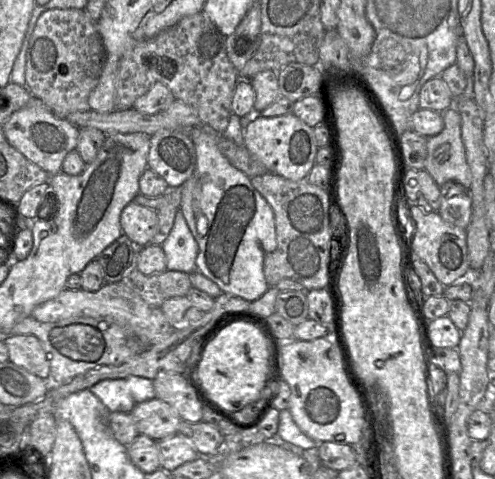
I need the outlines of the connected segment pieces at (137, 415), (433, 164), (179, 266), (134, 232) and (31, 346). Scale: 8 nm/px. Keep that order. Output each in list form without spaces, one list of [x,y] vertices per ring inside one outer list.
[[[157,397],[138,403],[130,414],[139,434],[155,441],[178,433],[178,426],[182,421],[172,406]]]
[[[456,109],[442,113],[443,130],[427,140],[424,169],[440,186],[447,181],[457,181],[471,187],[471,173],[461,137],[461,116]]]
[[[178,209],[173,227],[161,244],[165,253],[166,269],[191,274],[197,271],[198,243],[193,237],[183,213]]]
[[[131,201],[121,212],[120,224],[123,234],[136,246],[144,247],[157,232],[157,212]]]
[[[11,334],[3,338],[9,361],[43,380],[50,380],[50,366],[45,350],[35,336]]]

